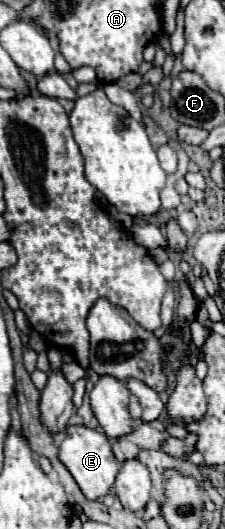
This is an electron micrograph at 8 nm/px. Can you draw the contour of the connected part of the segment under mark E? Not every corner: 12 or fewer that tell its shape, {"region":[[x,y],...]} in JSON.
{"region":[[68,427],[58,457],[86,499],[102,499],[120,465],[108,437]]}

